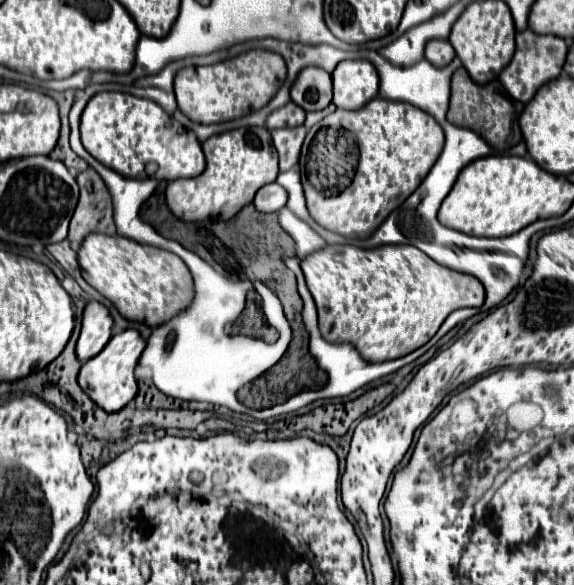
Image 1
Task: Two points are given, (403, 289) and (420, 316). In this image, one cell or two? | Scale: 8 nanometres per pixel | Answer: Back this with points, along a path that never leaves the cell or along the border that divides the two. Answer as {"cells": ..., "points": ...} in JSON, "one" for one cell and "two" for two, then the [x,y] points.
{"cells":"one","points":[[402,305]]}

